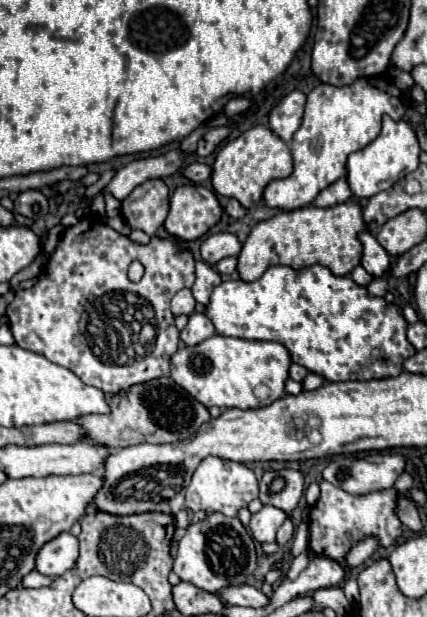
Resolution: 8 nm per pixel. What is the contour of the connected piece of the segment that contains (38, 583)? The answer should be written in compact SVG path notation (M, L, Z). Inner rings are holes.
M31 571L31 573L27 573L27 575L21 579L21 585L23 585L23 587L29 587L29 589L39 589L39 587L47 587L51 581L53 581L51 577L43 577L41 573Z

